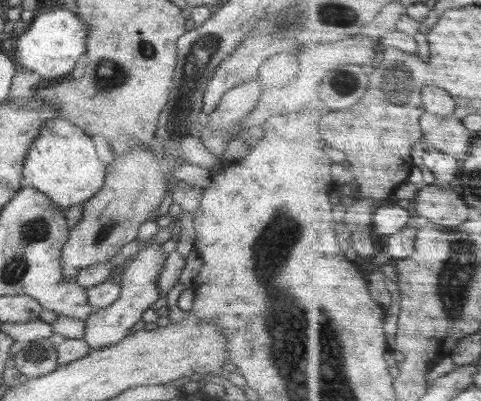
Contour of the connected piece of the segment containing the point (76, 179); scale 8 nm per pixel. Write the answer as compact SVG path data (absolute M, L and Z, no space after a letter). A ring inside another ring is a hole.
M52 118L42 122L42 131L30 144L24 159L24 182L54 201L60 210L83 204L104 184L105 166L96 154L91 136L69 120Z

